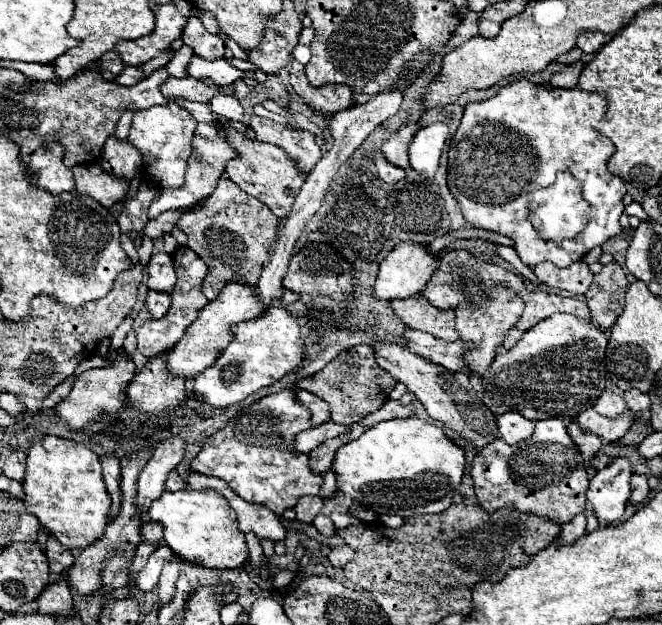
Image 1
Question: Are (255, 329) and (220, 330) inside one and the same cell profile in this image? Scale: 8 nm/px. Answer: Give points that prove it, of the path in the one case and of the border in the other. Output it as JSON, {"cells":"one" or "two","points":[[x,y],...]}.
{"cells":"two","points":[[216,358],[231,342],[231,327],[242,322],[255,320],[264,315],[267,309]]}

